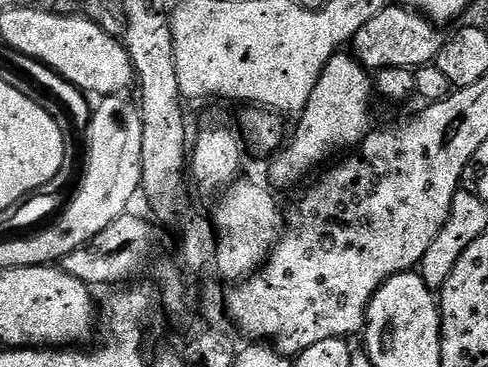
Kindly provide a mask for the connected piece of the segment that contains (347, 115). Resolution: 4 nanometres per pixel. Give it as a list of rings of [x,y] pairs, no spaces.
[[[339,53],[333,55],[320,77],[316,81],[316,89],[312,89],[312,97],[308,97],[308,105],[297,120],[298,129],[294,136],[278,154],[269,160],[269,186],[294,187],[317,163],[322,163],[337,147],[357,148],[358,144],[370,134],[370,91],[372,95],[372,75],[353,54]]]

